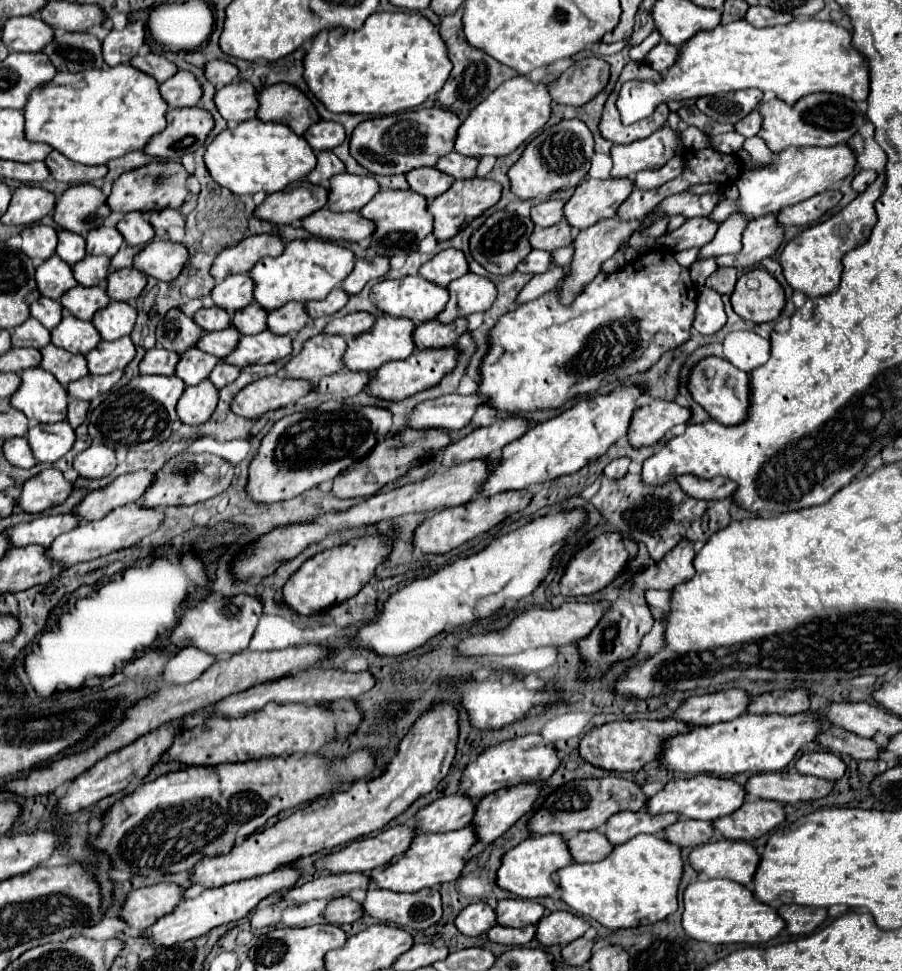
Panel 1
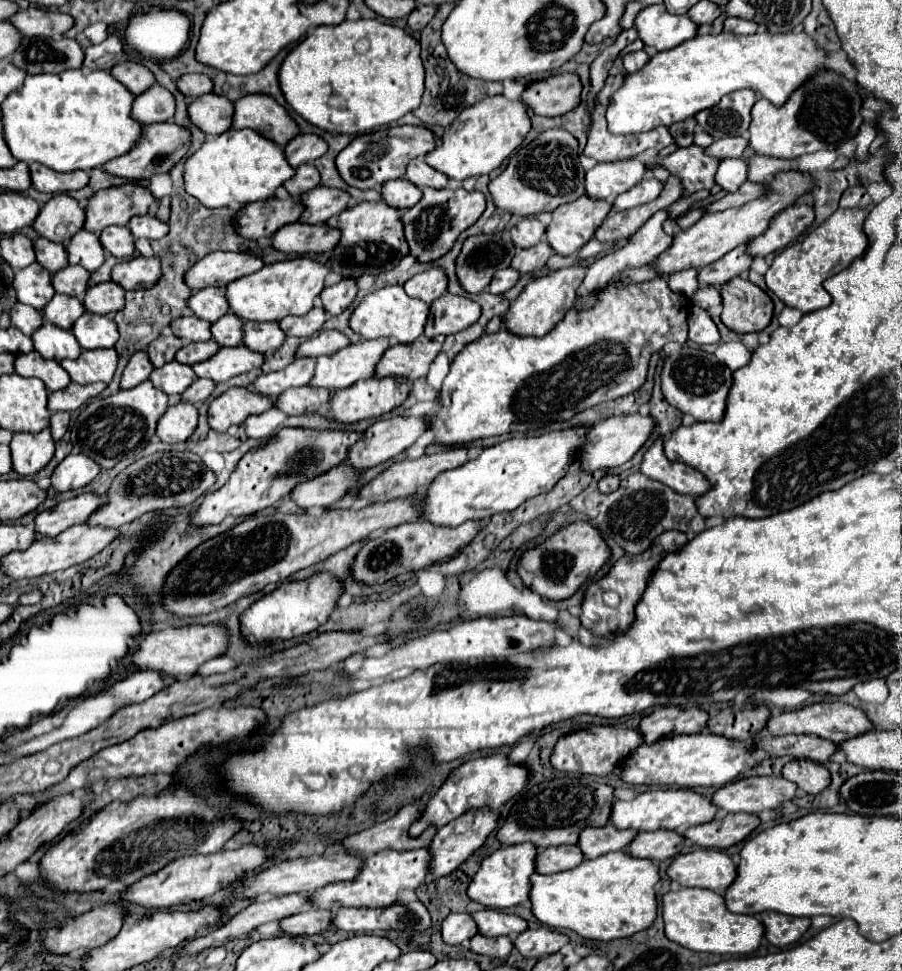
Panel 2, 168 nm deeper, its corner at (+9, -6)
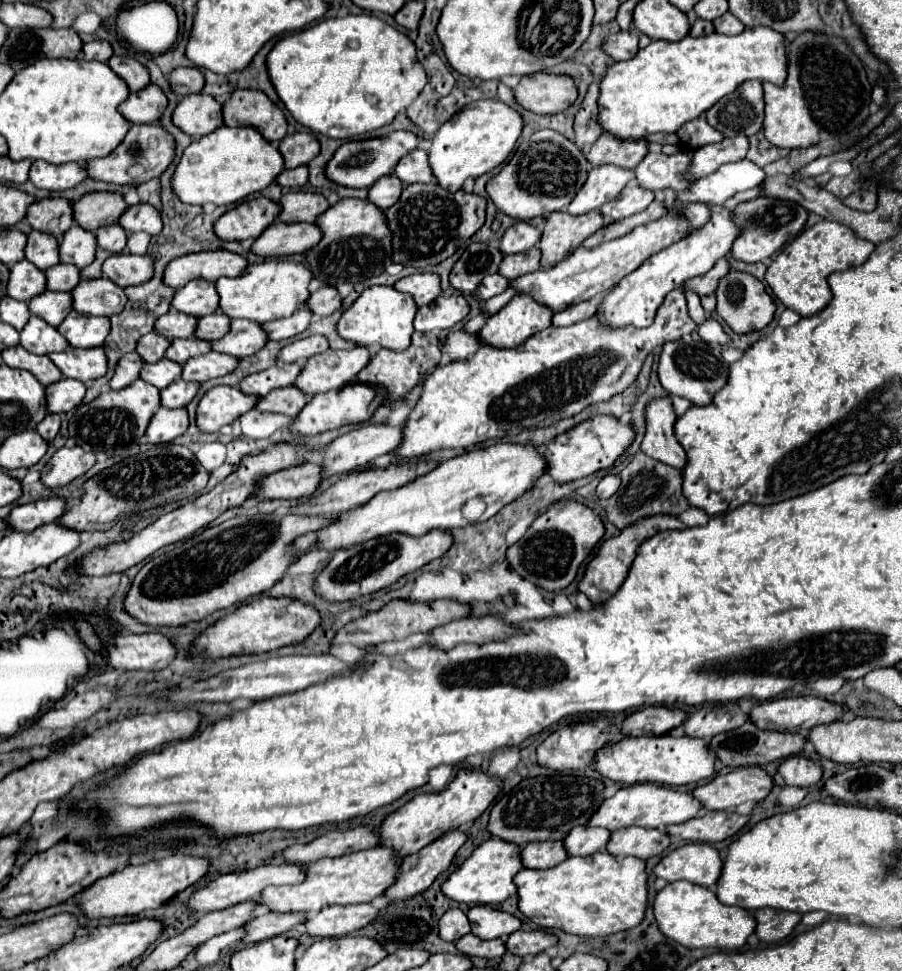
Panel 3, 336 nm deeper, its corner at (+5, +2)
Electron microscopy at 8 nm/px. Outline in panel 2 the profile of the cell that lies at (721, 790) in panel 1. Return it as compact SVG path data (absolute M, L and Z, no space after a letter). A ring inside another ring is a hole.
M647 790L641 792L637 798L629 802L613 802L611 806L611 818L609 822L619 830L685 830L689 826L711 822L717 808L711 804L709 798L703 798L701 794L693 790Z

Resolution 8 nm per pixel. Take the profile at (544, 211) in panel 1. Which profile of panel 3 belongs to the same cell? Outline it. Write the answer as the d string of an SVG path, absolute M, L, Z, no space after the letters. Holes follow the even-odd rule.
M515 222L511 228L507 228L507 232L503 234L503 242L501 242L501 252L507 254L517 254L517 252L525 252L529 248L533 248L539 242L539 228L535 228L529 222Z

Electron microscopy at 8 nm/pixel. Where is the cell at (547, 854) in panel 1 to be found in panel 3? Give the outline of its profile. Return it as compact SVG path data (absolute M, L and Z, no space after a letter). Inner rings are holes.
M491 838L483 842L463 864L457 868L447 882L441 886L443 894L455 902L463 904L499 904L507 900L509 896L517 894L517 888L513 884L513 876L523 870L523 864L519 860L521 846L503 842L499 838Z

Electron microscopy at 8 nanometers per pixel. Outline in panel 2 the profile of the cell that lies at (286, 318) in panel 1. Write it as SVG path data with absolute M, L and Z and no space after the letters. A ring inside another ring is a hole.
M243 324L241 344L253 352L275 352L283 344L285 336L279 332L279 324Z

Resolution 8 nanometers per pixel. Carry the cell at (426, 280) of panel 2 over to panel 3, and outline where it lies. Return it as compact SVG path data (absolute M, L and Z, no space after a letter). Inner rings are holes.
M421 272L401 278L399 282L395 282L395 288L399 288L399 292L411 294L417 306L425 306L431 304L441 294L441 278L439 274L433 272Z

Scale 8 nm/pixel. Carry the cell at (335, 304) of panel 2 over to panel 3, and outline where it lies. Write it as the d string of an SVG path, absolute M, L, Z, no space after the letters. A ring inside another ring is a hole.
M321 286L309 296L307 306L313 310L315 316L331 316L333 312L343 308L343 298L339 296L335 286Z

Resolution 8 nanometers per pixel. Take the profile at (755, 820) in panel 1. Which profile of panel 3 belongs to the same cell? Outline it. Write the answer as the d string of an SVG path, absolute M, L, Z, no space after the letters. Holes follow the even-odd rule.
M727 810L705 812L703 816L697 816L693 820L667 826L667 832L671 836L681 836L687 842L721 842L735 836L747 824L747 820L749 816Z

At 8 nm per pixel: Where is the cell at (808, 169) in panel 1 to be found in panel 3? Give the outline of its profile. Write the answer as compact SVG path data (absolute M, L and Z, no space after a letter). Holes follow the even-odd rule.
M723 206L719 212L711 212L711 218L705 226L693 228L685 238L679 242L659 250L657 254L649 256L635 272L627 274L605 298L605 302L599 306L597 314L607 326L621 328L621 326L649 326L653 324L653 316L665 296L687 282L693 276L705 274L715 262L723 256L729 256L733 240L739 238L739 226L733 220L733 210Z

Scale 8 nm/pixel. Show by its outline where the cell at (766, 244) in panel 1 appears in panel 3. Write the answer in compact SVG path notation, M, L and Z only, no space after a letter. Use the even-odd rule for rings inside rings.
M721 258L721 260L719 260L709 272L705 272L703 276L695 276L695 278L687 280L687 282L685 282L685 288L695 290L699 296L713 294L715 288L717 288L717 284L719 284L719 280L721 280L723 276L727 276L729 270L731 270L729 260L727 260L727 258Z

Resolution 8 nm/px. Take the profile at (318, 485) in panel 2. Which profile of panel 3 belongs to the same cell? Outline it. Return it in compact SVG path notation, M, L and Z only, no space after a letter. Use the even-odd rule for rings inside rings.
M301 464L295 468L279 470L259 484L257 498L287 498L287 500L299 500L309 498L313 492L321 486L323 474L321 464Z

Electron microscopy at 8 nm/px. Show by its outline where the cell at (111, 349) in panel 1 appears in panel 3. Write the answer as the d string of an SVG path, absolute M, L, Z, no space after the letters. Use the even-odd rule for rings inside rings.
M67 348L65 352L49 354L49 358L59 366L63 376L75 378L81 382L93 382L107 372L107 354L103 348L87 348L87 350L77 350L77 348Z

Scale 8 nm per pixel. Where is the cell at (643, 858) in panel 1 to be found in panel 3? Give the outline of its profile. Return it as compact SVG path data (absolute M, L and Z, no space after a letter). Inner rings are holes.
M595 852L591 856L569 858L551 870L521 870L515 876L519 890L519 910L531 918L541 928L559 928L577 936L609 936L621 930L635 928L643 922L647 910L647 866L645 860L635 860L631 856L611 856L605 852Z

